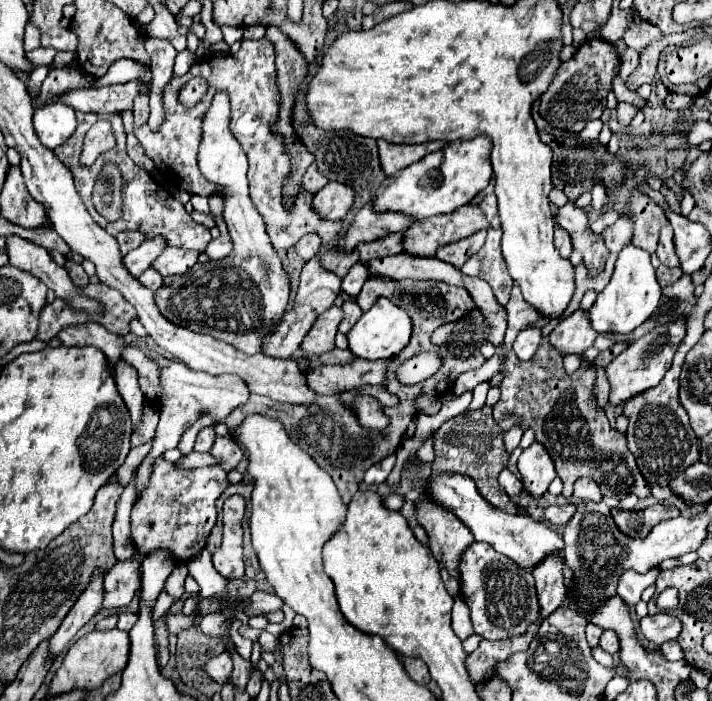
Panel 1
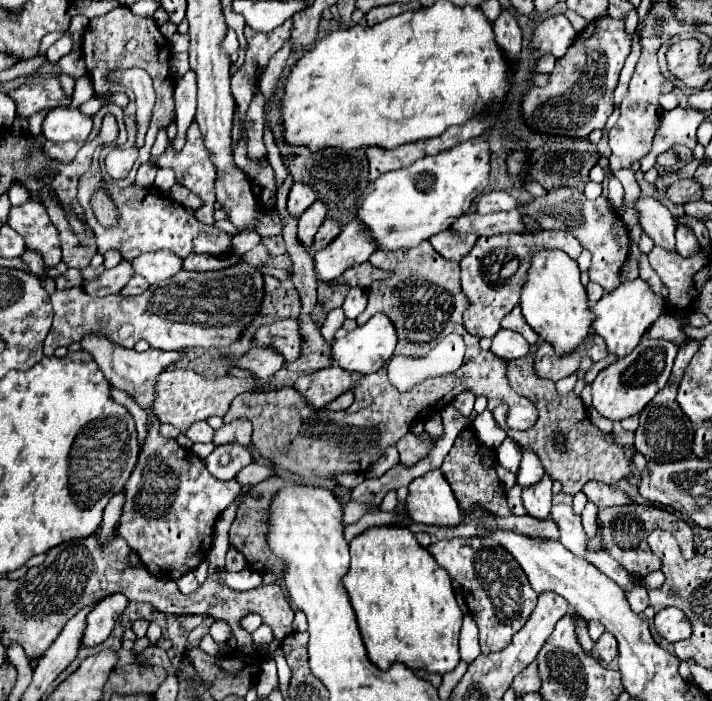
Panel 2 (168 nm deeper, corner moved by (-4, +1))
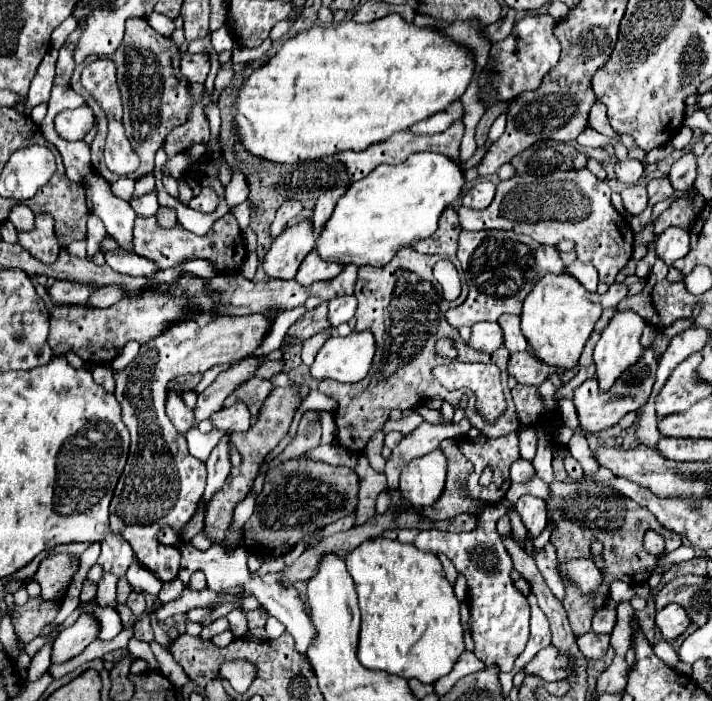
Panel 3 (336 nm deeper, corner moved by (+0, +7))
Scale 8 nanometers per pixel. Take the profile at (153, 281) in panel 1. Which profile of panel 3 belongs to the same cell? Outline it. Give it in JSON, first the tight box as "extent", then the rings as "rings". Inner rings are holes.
{"extent":[86,287,122,307],"rings":[[[102,287],[102,289],[96,289],[88,301],[86,301],[86,307],[108,307],[108,305],[114,305],[114,301],[120,301],[122,299],[122,289],[120,287]]]}

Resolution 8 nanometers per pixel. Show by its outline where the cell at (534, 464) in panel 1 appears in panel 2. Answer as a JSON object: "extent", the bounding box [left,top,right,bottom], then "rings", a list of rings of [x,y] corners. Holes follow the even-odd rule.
{"extent":[522,473,552,519],"rings":[[[544,473],[544,477],[530,487],[524,487],[522,501],[528,511],[528,515],[544,519],[550,515],[550,503],[552,503],[552,477]]]}

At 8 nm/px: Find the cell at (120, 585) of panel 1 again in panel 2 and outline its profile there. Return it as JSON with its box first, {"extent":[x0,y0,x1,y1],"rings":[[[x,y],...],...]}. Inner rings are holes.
{"extent":[82,593,130,647],"rings":[[[120,593],[108,595],[108,597],[104,597],[100,603],[96,603],[94,609],[90,611],[88,619],[86,619],[86,621],[88,621],[88,627],[86,627],[86,631],[84,631],[82,643],[88,645],[88,647],[102,643],[102,641],[110,635],[114,623],[116,623],[116,621],[122,617],[122,613],[126,611],[128,603],[130,603],[128,597],[126,597],[126,595],[120,595]]]}

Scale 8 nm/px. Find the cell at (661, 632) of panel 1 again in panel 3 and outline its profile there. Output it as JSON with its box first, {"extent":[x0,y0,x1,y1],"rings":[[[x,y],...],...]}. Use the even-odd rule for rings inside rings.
{"extent":[656,605,690,641],"rings":[[[666,605],[664,609],[658,611],[656,615],[656,625],[662,631],[662,637],[666,641],[674,641],[676,637],[680,637],[688,625],[690,625],[690,617],[686,615],[686,611],[680,605]]]}

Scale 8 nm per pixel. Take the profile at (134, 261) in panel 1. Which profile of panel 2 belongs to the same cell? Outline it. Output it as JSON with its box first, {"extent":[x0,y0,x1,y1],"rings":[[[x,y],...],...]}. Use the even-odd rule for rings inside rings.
{"extent":[82,259,134,295],"rings":[[[122,259],[114,269],[104,271],[98,279],[94,281],[84,281],[82,285],[90,291],[90,295],[110,295],[110,293],[120,293],[122,287],[126,287],[126,283],[130,281],[130,277],[134,275],[132,263]]]}

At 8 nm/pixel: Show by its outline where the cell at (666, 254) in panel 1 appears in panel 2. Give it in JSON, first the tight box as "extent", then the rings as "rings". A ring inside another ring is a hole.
{"extent":[636,199,676,251],"rings":[[[640,199],[636,203],[636,209],[640,213],[640,225],[644,233],[648,233],[654,243],[666,251],[676,251],[676,239],[674,229],[676,221],[670,215],[670,211],[656,199]]]}

